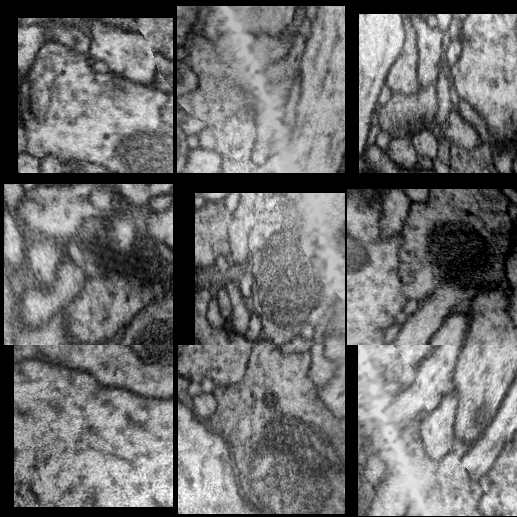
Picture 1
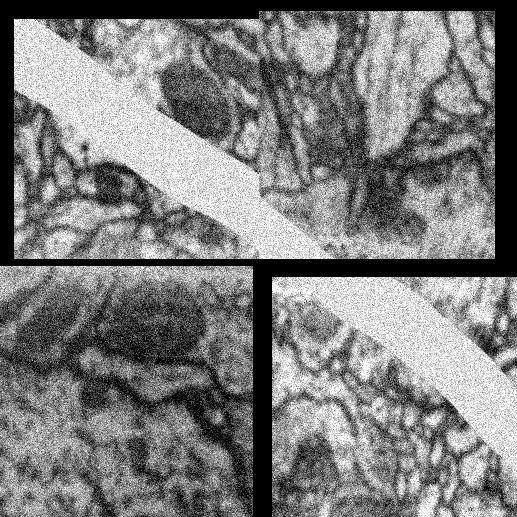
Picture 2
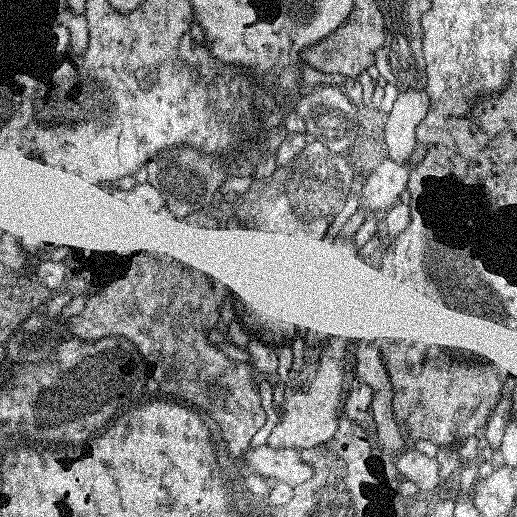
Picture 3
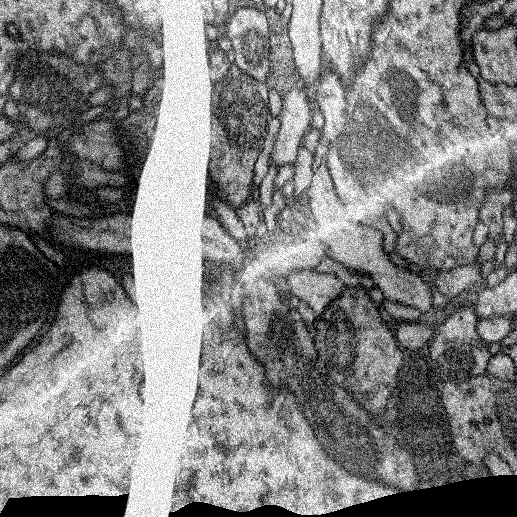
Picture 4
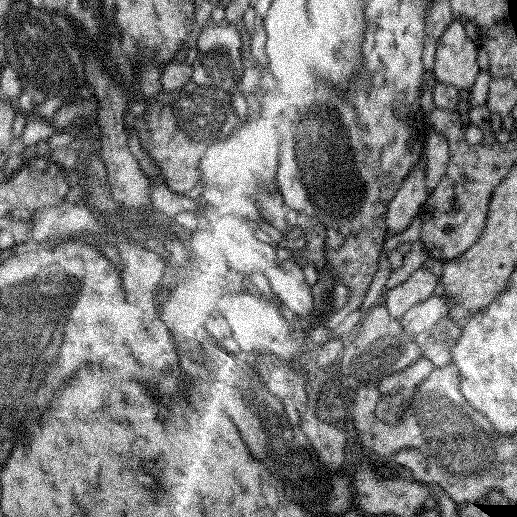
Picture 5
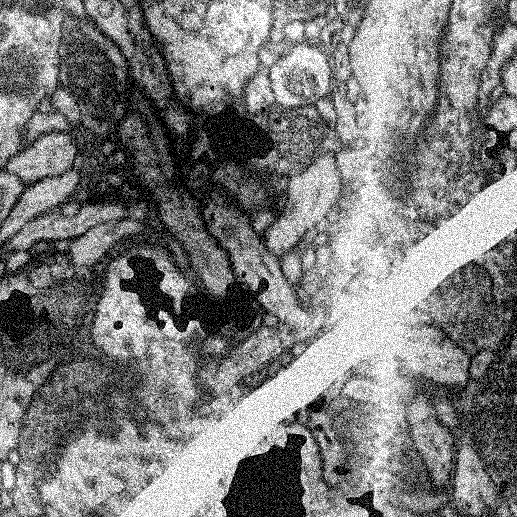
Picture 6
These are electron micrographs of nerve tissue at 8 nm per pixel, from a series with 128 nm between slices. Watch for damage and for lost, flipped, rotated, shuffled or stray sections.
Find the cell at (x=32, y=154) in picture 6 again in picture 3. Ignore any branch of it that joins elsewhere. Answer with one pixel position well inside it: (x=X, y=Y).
(x=145, y=201)

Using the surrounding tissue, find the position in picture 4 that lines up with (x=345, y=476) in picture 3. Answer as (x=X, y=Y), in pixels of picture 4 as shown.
(x=346, y=317)

